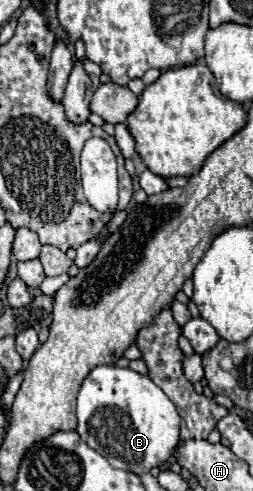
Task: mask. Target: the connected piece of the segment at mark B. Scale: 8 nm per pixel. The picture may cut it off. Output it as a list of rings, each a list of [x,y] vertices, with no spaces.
[[[97,366],[95,370],[91,370],[91,374],[83,380],[77,396],[77,418],[79,418],[77,432],[81,440],[95,452],[105,456],[109,464],[117,470],[145,474],[151,468],[167,462],[179,444],[179,414],[175,404],[149,376],[141,376],[129,368]]]

